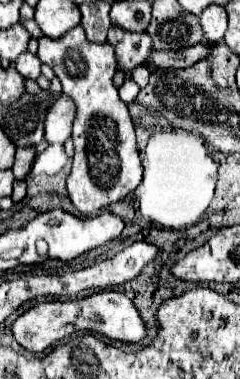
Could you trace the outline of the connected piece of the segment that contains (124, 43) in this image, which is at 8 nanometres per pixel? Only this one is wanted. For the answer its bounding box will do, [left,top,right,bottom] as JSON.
[107,27,153,73]

